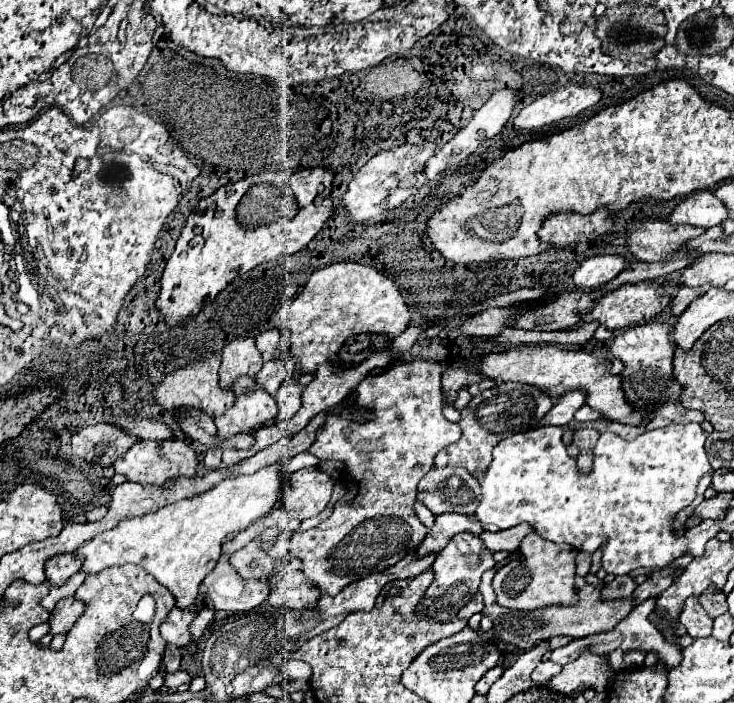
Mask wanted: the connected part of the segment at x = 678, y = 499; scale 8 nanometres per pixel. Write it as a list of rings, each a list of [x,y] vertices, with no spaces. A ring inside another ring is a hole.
[[[696,423],[654,429],[638,435],[634,441],[606,431],[593,449],[592,471],[580,473],[576,459],[566,453],[560,427],[516,433],[494,447],[494,459],[480,479],[482,497],[476,507],[476,517],[482,525],[496,525],[498,529],[512,529],[520,523],[528,523],[542,539],[566,543],[590,555],[602,549],[602,567],[612,575],[626,575],[634,569],[660,569],[688,553],[688,539],[676,535],[674,519],[696,499],[698,479],[710,471],[704,441],[706,433]]]

